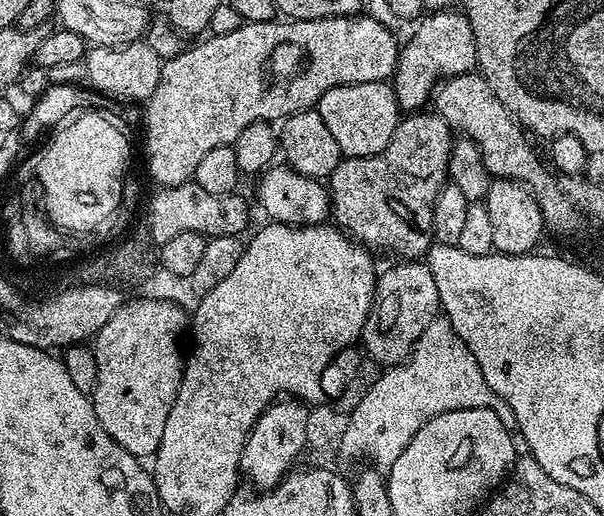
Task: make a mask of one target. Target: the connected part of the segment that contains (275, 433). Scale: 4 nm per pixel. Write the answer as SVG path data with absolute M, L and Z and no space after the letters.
M292 397L273 401L258 417L246 437L246 445L240 458L240 473L257 492L263 493L277 487L289 471L293 470L296 458L306 451L306 425L309 408Z

